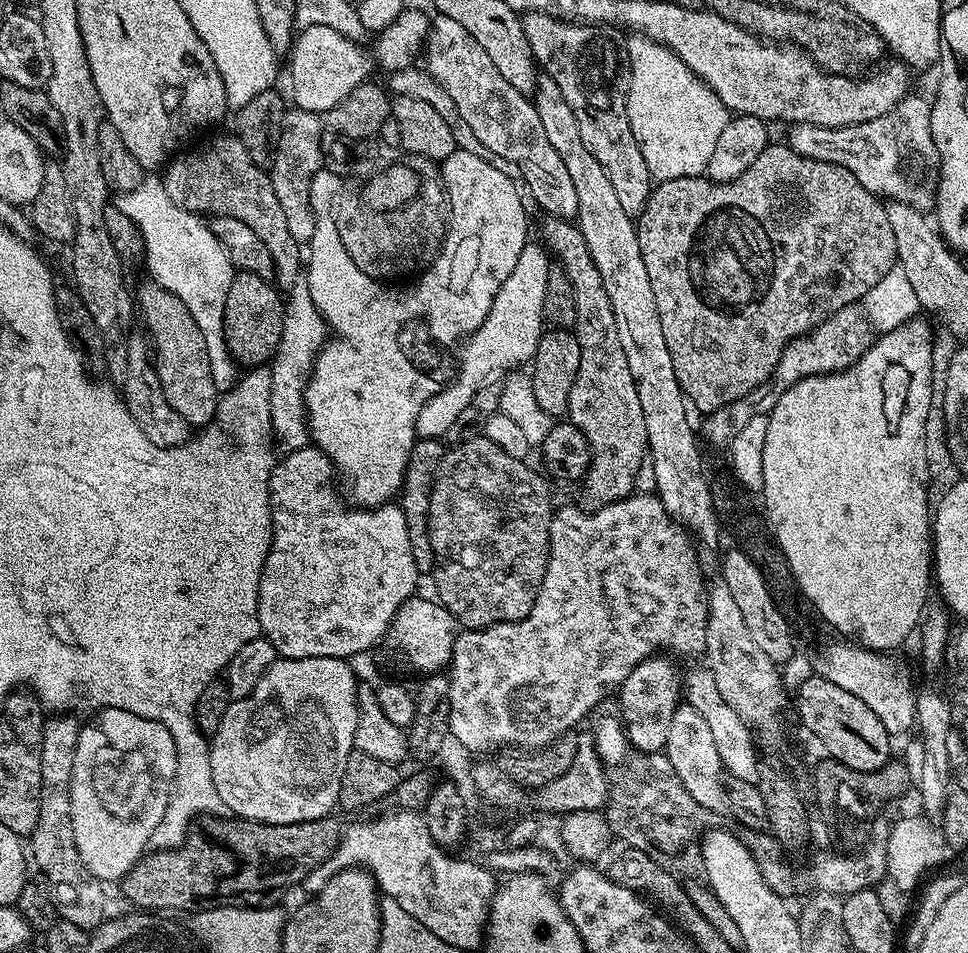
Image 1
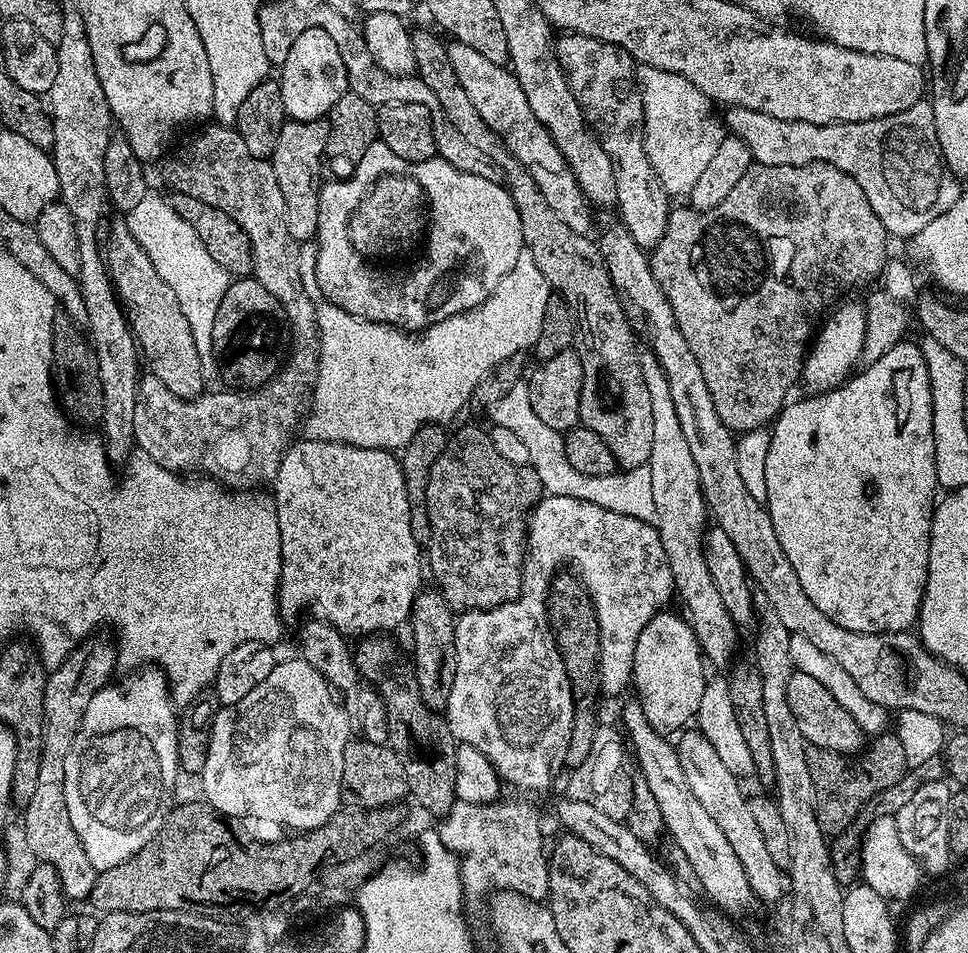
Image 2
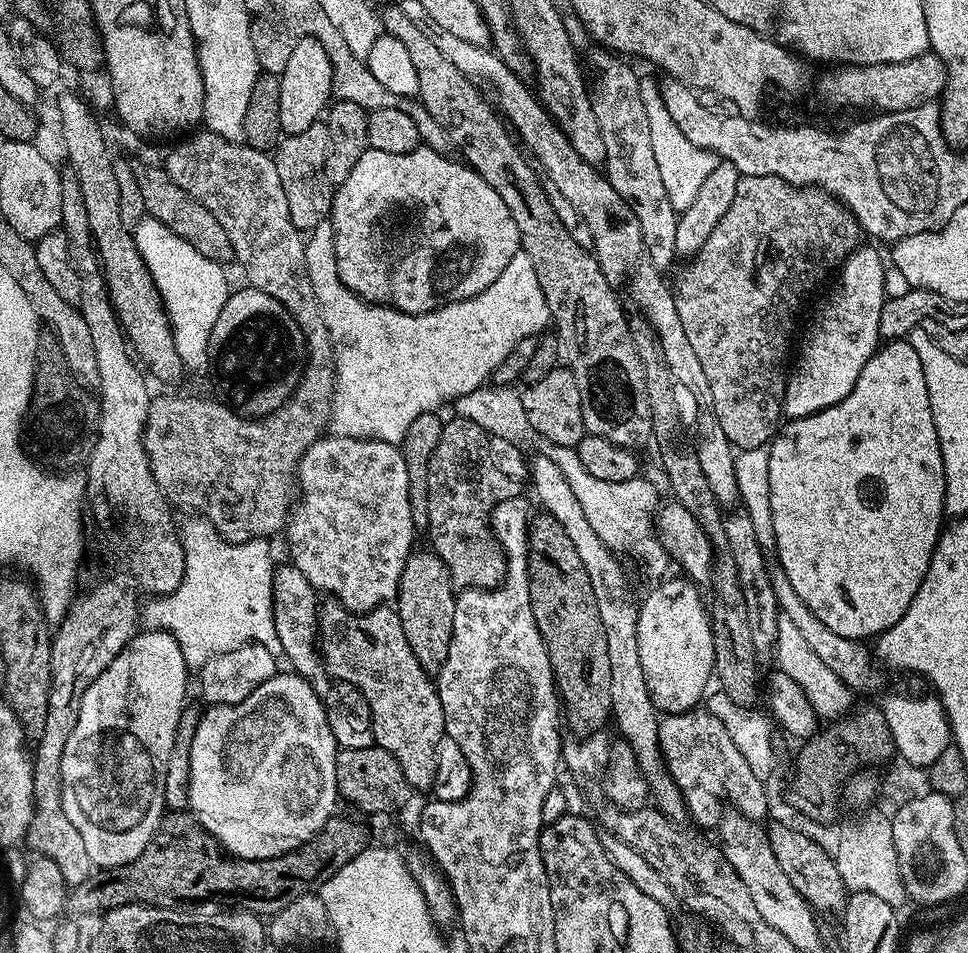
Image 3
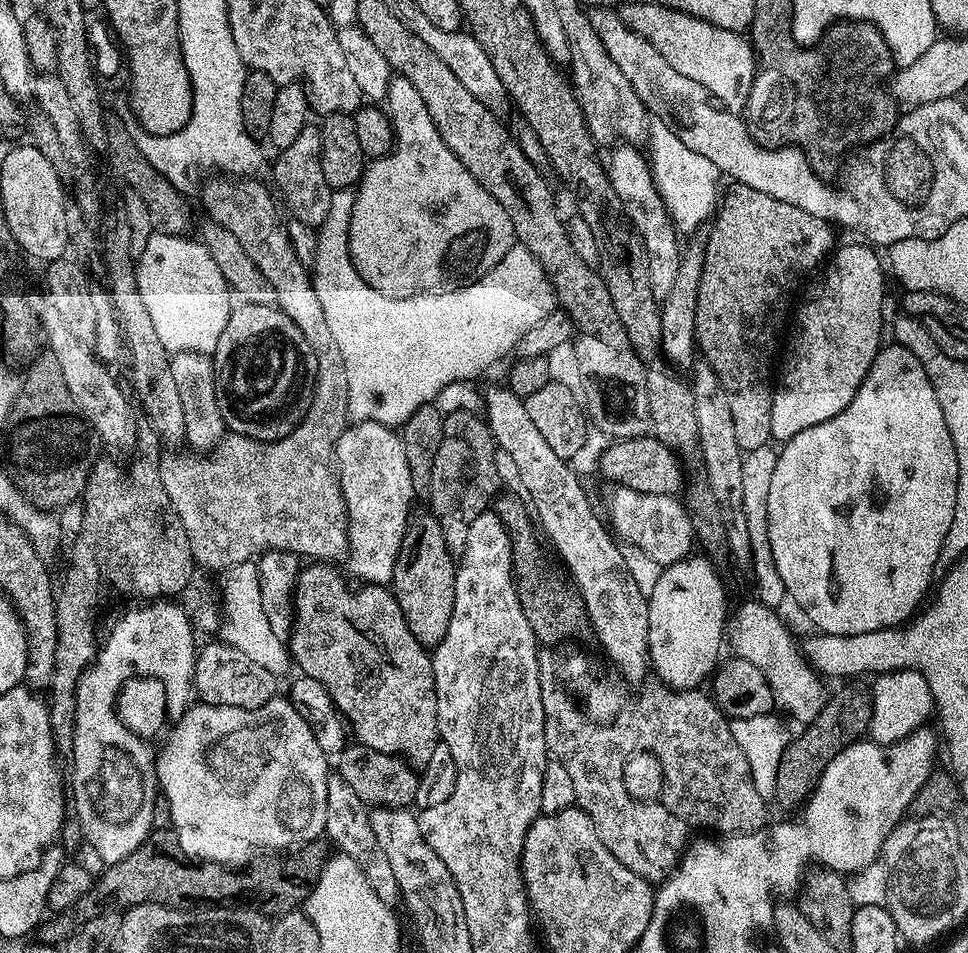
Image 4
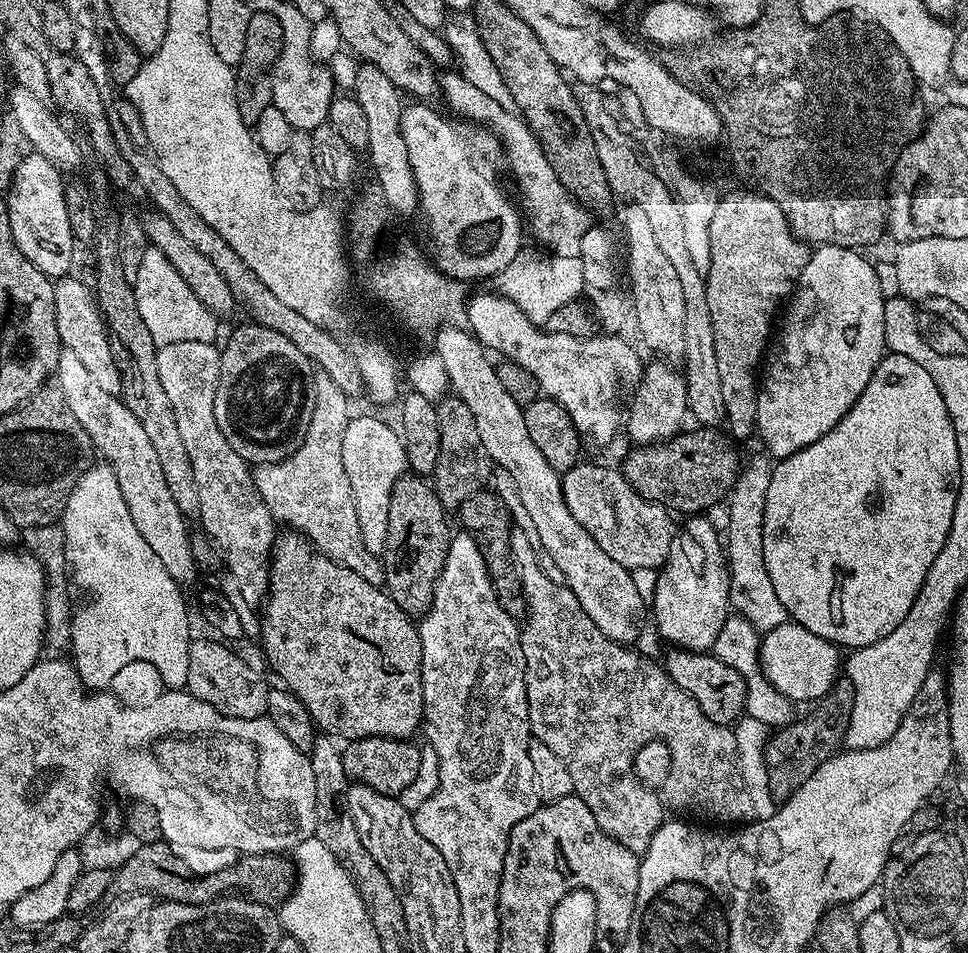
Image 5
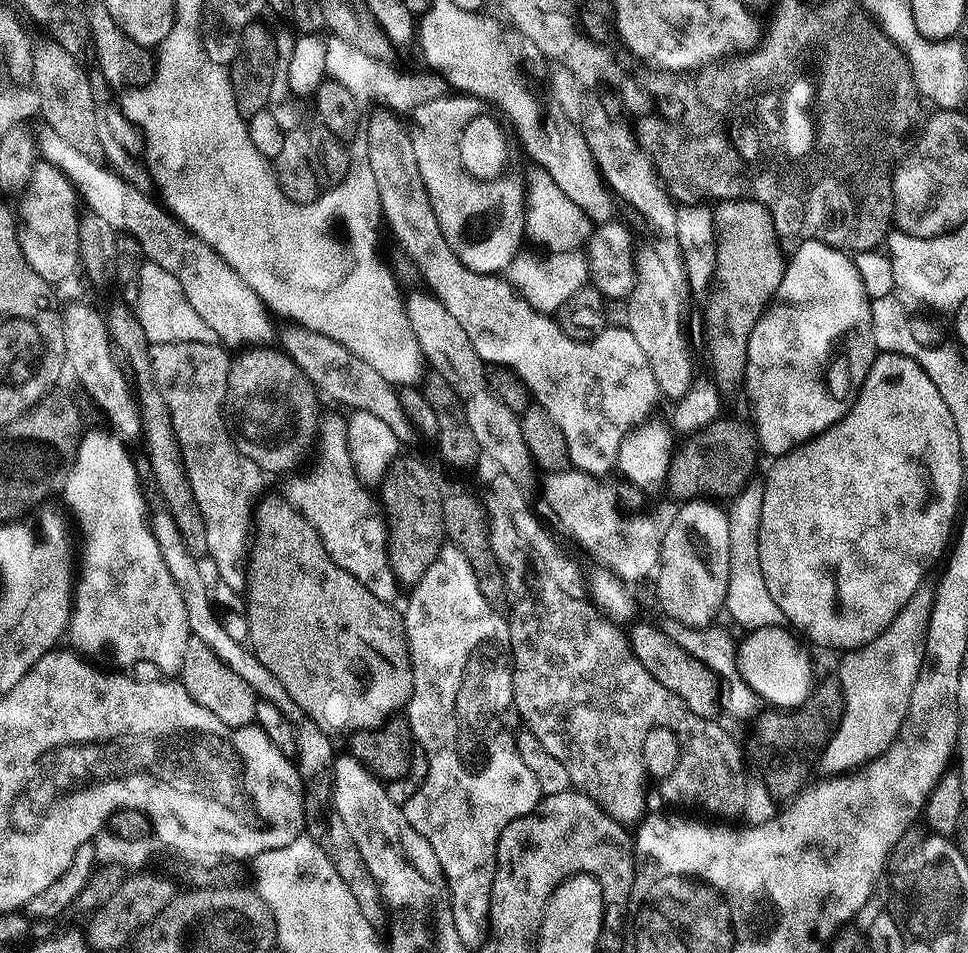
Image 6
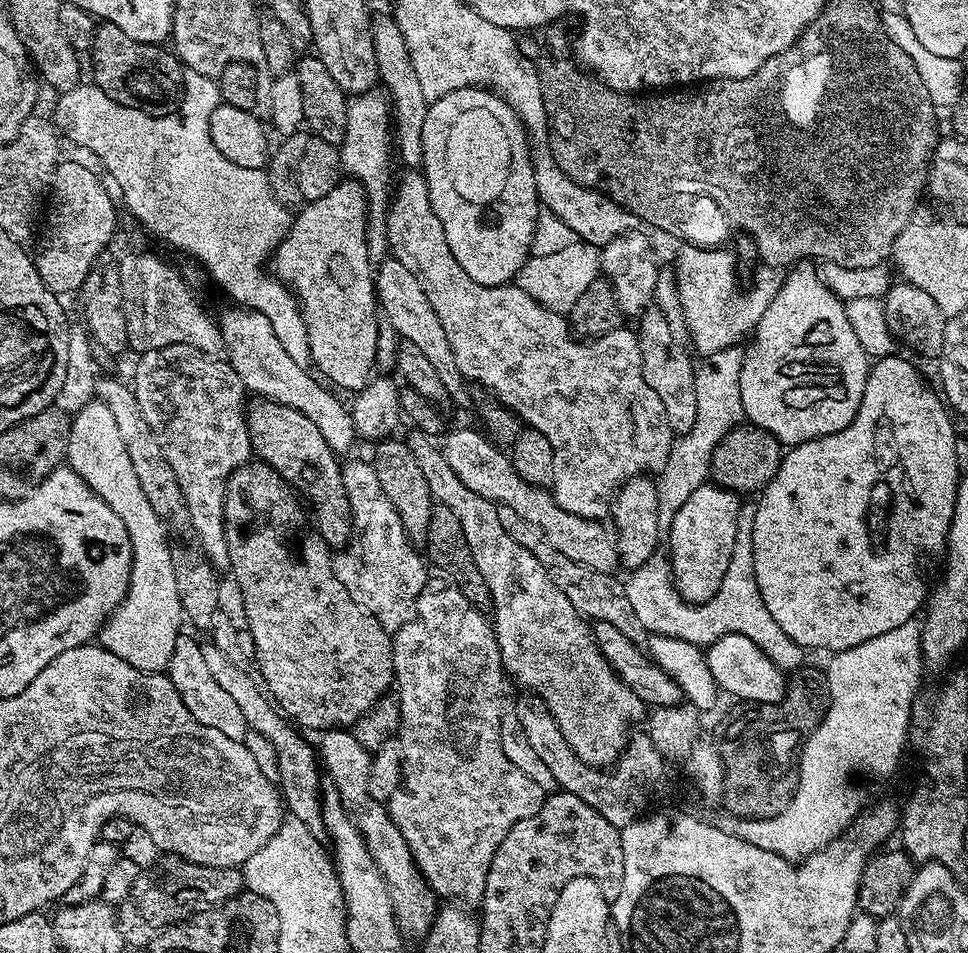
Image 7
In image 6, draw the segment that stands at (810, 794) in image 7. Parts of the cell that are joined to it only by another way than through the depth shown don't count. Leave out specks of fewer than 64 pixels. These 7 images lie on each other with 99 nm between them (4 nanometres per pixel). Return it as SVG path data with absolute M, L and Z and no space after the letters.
M921 586L885 632L869 644L841 655L844 657L840 660L838 679L847 716L839 736L824 746L818 759L819 771L821 768L824 774L847 774L859 770L895 742L910 706L910 694L914 694L914 682L918 682L918 670L922 670L933 593L931 587Z

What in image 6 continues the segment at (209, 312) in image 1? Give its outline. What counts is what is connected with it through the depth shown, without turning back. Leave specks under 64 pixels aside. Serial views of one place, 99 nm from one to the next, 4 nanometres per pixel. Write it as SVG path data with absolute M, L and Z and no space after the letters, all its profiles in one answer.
M141 263L140 277L136 280L136 304L134 303L134 315L142 326L149 345L170 342L198 342L217 343L214 330L198 318L194 306L186 302L186 294L182 294L182 286L174 278L174 274L166 274L162 266Z

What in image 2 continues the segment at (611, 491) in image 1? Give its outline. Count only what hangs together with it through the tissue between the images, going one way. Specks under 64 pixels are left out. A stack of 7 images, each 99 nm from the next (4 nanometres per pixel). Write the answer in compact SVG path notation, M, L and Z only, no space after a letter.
M424 28L412 32L415 71L436 92L441 110L449 122L465 135L466 142L478 146L483 154L489 155L501 168L503 183L514 206L518 206L518 218L522 222L522 238L527 251L532 253L534 262L538 262L538 270L542 270L549 289L555 290L576 313L574 347L580 353L584 375L580 395L580 424L594 430L594 434L598 434L598 438L610 446L610 454L614 454L621 469L647 464L650 446L654 446L654 414L650 414L650 394L642 378L636 338L632 334L632 324L628 321L629 313L620 293L612 284L599 243L591 235L574 234L574 230L570 230L570 226L566 226L566 222L554 214L542 190L538 190L538 182L530 178L526 166L515 160L500 143L494 130L482 122L482 114L474 110L474 102L470 102L466 90L462 90L462 82L458 82L458 74L454 74L454 66L450 66L445 41L440 41L441 37L435 31L432 32Z

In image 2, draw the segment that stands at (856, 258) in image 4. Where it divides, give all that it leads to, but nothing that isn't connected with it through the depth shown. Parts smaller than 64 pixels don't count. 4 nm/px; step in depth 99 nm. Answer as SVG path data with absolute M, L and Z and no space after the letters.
M859 299L847 300L831 309L830 315L819 325L811 341L802 365L802 384L804 380L805 393L819 394L840 387L849 376L853 375L860 361L866 338L866 314L863 303Z

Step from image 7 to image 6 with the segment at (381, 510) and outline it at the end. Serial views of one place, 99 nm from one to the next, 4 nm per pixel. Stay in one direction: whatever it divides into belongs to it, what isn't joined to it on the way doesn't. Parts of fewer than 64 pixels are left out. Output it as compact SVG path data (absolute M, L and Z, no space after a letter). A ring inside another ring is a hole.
M342 415L323 417L318 429L316 465L305 476L296 474L286 489L288 501L294 505L318 530L328 551L328 557L342 570L346 570L374 598L395 601L398 581L388 557L388 538L383 519L372 524L372 500L350 458L348 422ZM320 448L320 453L319 452ZM317 455L317 456L316 456ZM368 491L368 492L367 492ZM372 524L372 532L368 527Z

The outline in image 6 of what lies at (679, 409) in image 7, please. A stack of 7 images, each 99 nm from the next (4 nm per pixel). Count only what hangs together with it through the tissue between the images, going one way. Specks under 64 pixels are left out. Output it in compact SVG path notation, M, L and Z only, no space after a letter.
M655 247L636 249L636 285L628 296L628 320L626 327L630 334L634 334L638 346L642 346L642 354L646 354L646 362L650 362L650 370L654 374L654 382L660 388L660 396L663 399L678 402L689 392L694 383L692 376L692 352L688 349L688 340L684 337L684 324L680 321L680 292L672 281L673 269L663 260Z

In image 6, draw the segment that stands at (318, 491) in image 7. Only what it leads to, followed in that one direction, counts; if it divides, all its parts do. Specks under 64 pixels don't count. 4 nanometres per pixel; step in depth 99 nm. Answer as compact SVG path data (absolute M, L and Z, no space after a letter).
M252 346L237 356L231 361L223 404L224 417L232 438L238 450L256 463L262 473L295 473L299 469L296 467L307 458L308 451L310 456L318 440L318 429L322 423L322 411L320 412L320 404L316 401L318 389L291 357L280 350L275 352L272 346Z

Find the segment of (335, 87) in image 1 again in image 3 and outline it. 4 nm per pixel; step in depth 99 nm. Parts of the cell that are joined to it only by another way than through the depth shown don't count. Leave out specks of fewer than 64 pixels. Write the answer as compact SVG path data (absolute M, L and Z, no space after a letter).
M302 36L290 54L290 62L279 72L280 97L278 110L282 117L284 136L302 134L306 126L317 123L325 115L332 95L332 63L322 47L313 36Z

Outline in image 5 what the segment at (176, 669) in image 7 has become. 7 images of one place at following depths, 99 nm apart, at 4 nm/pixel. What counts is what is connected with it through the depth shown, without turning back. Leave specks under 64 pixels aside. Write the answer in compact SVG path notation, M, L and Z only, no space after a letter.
M216 638L211 639L192 640L188 655L187 691L227 716L247 720L261 719L268 712L270 684L267 684L242 657L235 656L228 649L231 647L227 643Z

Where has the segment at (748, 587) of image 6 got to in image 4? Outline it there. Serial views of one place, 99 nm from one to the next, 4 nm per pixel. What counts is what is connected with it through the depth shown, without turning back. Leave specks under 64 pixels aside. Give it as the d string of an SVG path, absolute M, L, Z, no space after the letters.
M758 446L758 450L743 453L743 511L747 517L747 530L750 534L750 554L752 560L752 580L756 583L755 599L767 608L776 610L780 603L786 600L784 583L778 575L778 566L774 566L774 553L770 550L770 526L766 514L766 501L770 499L770 477L774 475L777 449L772 446Z

